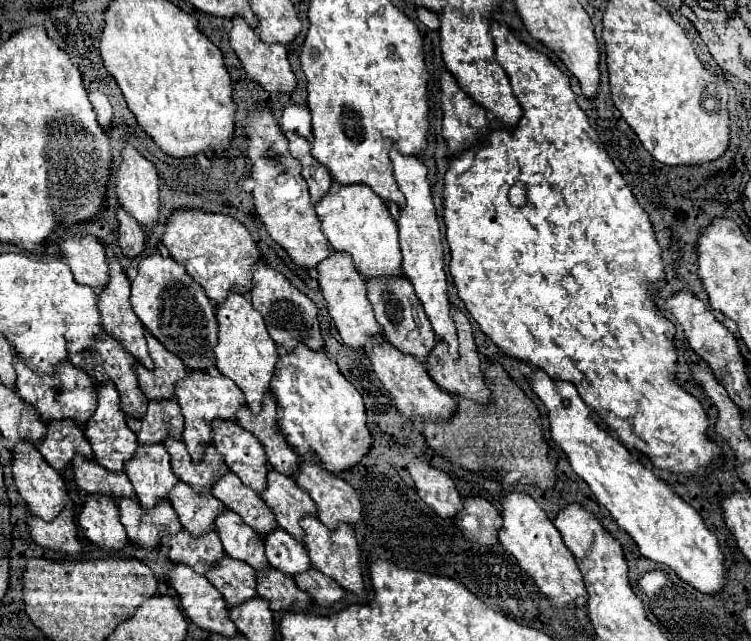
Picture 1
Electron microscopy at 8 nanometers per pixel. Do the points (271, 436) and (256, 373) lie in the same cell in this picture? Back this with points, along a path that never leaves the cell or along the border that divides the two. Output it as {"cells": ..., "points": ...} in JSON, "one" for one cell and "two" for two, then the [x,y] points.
{"cells":"two","points":[[247,406],[250,408],[250,411],[254,413],[254,415],[257,415],[262,410],[265,398],[269,394],[271,394]]}

